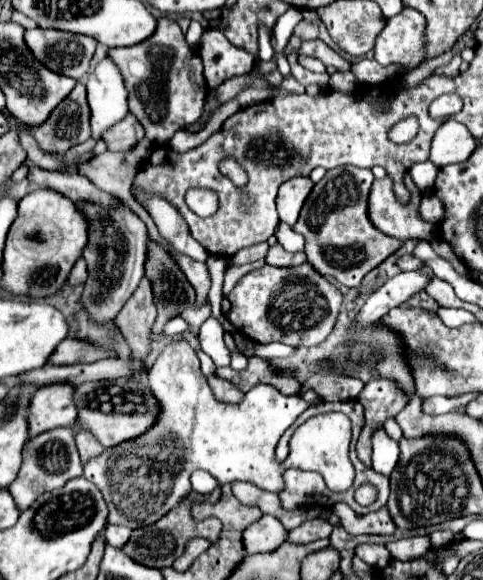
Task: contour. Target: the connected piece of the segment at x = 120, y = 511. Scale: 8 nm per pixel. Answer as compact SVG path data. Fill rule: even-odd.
M183 340L173 342L163 348L163 352L157 356L155 364L147 372L147 382L149 382L151 392L161 404L161 414L159 414L157 424L151 430L147 430L143 436L105 450L101 456L89 460L85 466L83 476L91 480L93 484L97 484L107 500L111 524L127 526L135 530L135 528L143 528L147 524L157 522L171 508L175 508L183 500L183 496L191 490L189 476L195 470L211 472L211 476L217 479L219 486L233 484L233 482L251 482L257 488L273 492L273 494L283 492L285 488L283 472L287 470L287 464L279 464L275 460L275 446L279 438L283 436L283 432L309 406L317 406L317 402L309 404L301 396L285 396L275 386L259 384L245 394L243 404L219 404L207 384L207 378L201 374L197 352ZM127 450L143 450L145 454L143 458L147 460L141 460L141 462L145 464L141 464L139 468L131 468L131 462L127 460Z

